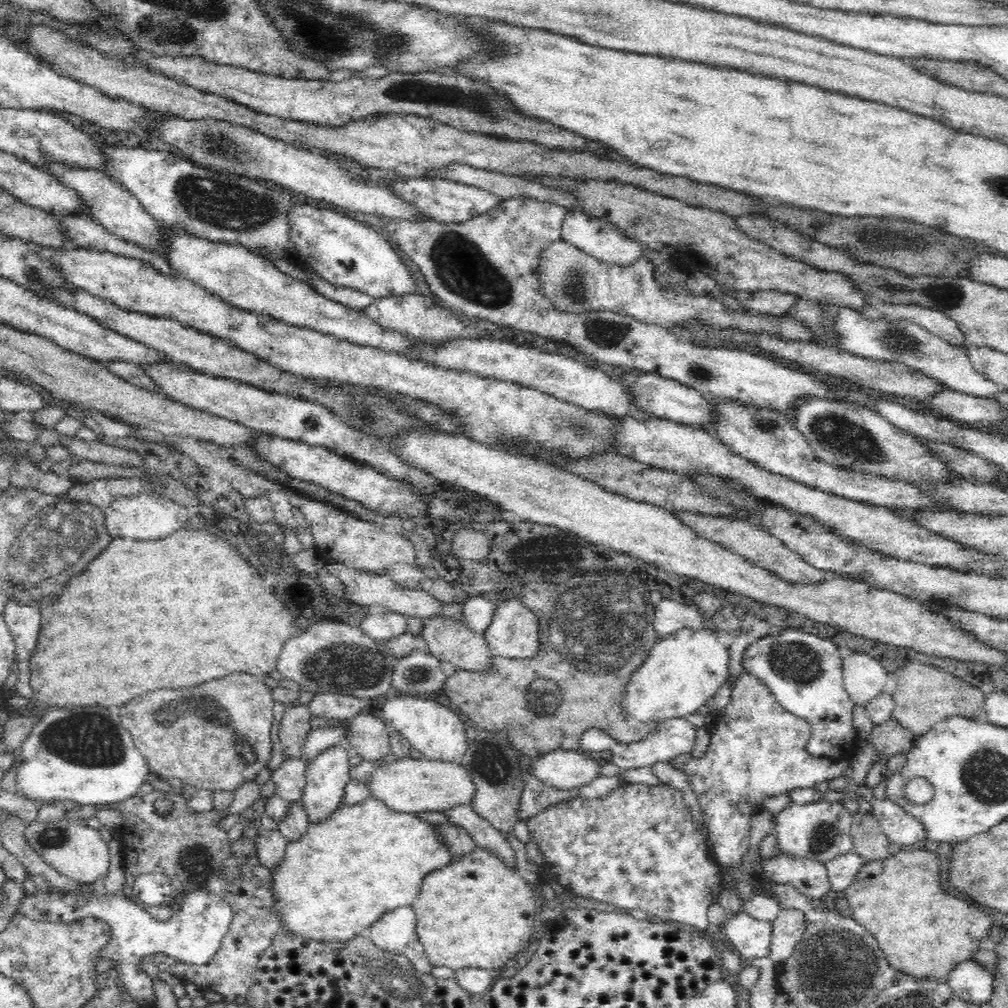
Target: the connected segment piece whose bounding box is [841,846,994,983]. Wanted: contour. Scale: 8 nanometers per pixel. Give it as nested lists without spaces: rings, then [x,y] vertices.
[[[917,846],[916,848],[910,849],[910,851],[901,850],[898,854],[894,854],[894,856],[890,856],[886,859],[881,859],[880,861],[870,861],[864,865],[864,868],[860,870],[859,874],[856,874],[856,878],[854,884],[850,886],[846,891],[843,891],[841,894],[845,897],[848,902],[849,908],[851,910],[850,917],[858,922],[858,924],[866,927],[868,932],[871,932],[876,938],[878,938],[878,942],[880,942],[880,948],[884,950],[884,954],[886,954],[886,960],[890,963],[892,968],[896,968],[900,970],[900,972],[904,972],[906,974],[916,976],[916,977],[928,977],[939,980],[941,982],[947,983],[949,974],[961,963],[967,961],[968,959],[972,960],[974,953],[978,950],[978,944],[982,942],[982,940],[990,938],[990,934],[992,934],[993,930],[993,920],[990,917],[986,916],[982,910],[978,910],[978,908],[974,908],[974,906],[970,906],[966,900],[960,900],[960,898],[956,898],[956,896],[950,896],[950,894],[946,894],[944,892],[944,888],[942,888],[942,866],[940,866],[940,860],[938,860],[938,856],[934,854],[934,852],[930,852],[930,850],[925,850],[924,847]]]

